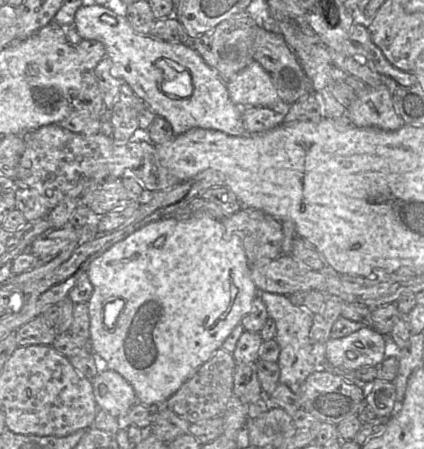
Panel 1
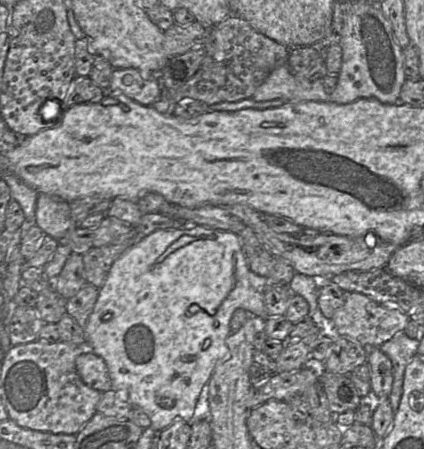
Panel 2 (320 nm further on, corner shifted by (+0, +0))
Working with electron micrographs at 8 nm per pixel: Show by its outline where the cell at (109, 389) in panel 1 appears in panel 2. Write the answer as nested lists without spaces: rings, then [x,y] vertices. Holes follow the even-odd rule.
[[[84,346],[84,351],[76,359],[76,369],[82,381],[90,388],[102,393],[113,389],[107,364],[103,358]]]

